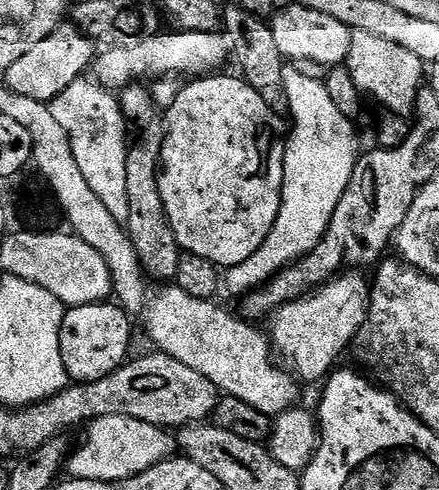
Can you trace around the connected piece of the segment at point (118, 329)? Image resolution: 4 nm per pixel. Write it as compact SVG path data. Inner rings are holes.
M99 301L93 305L73 305L65 312L60 328L62 363L76 383L106 379L129 360L133 318L116 303Z

